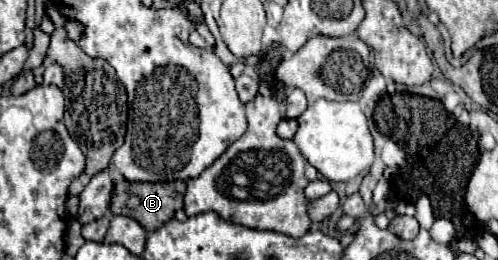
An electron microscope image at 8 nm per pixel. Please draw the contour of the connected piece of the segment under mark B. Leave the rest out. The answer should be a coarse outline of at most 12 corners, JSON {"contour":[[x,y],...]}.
{"contour":[[117,179],[109,209],[147,231],[183,207],[185,183]]}

